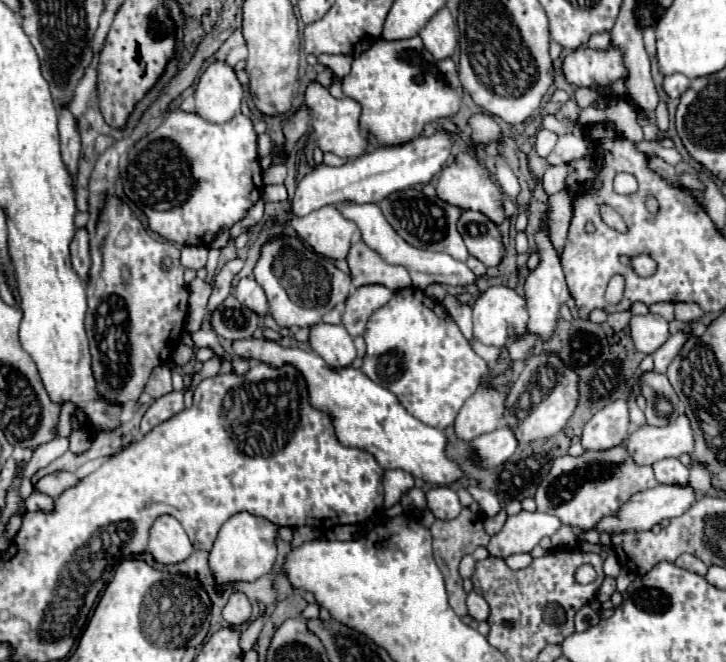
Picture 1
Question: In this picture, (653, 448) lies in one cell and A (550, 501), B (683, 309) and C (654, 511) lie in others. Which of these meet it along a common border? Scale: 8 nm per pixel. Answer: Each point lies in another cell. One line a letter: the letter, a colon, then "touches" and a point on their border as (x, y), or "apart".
A: touches (632, 458)
B: apart
C: apart

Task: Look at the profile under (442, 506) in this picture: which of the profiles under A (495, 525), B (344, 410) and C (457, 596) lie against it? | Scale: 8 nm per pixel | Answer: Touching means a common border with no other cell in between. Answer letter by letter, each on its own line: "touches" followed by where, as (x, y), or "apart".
A: apart
B: touches (439, 484)
C: touches (452, 518)

